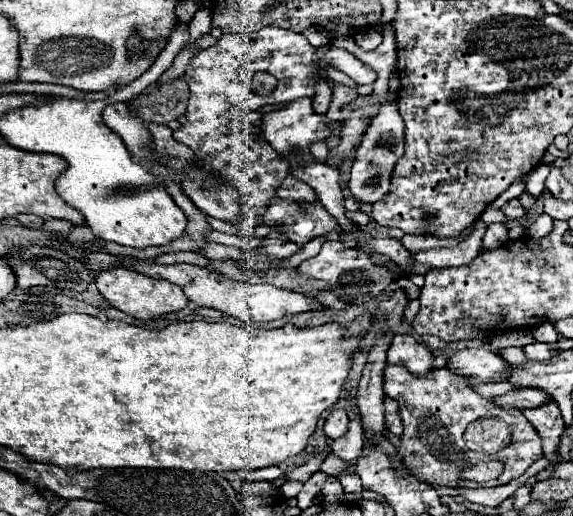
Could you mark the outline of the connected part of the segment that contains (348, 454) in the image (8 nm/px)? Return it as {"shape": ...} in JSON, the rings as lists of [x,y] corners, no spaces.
{"shape":[[[349,421],[349,431],[333,441],[333,453],[337,457],[341,457],[345,463],[349,463],[349,469],[345,469],[345,473],[353,473],[355,471],[355,461],[361,455],[361,447],[363,447],[363,427],[359,421]]]}

